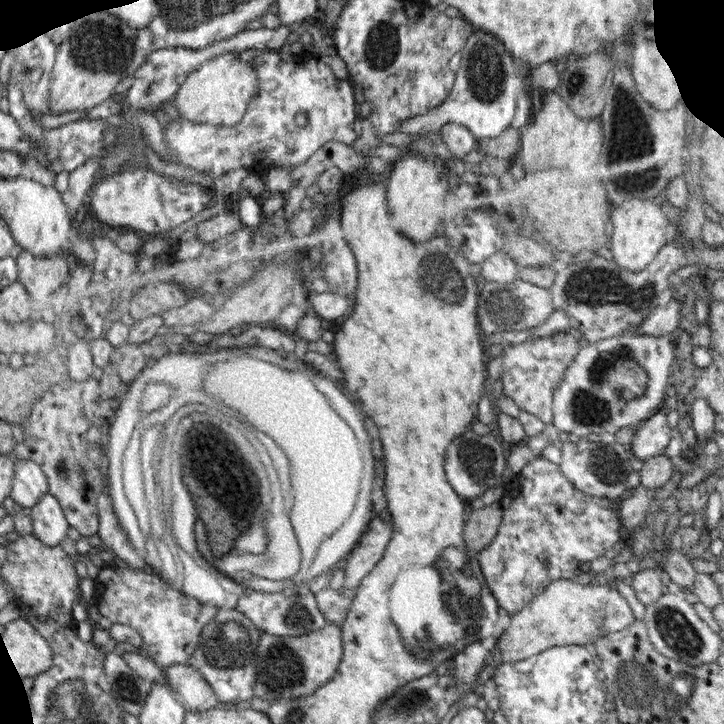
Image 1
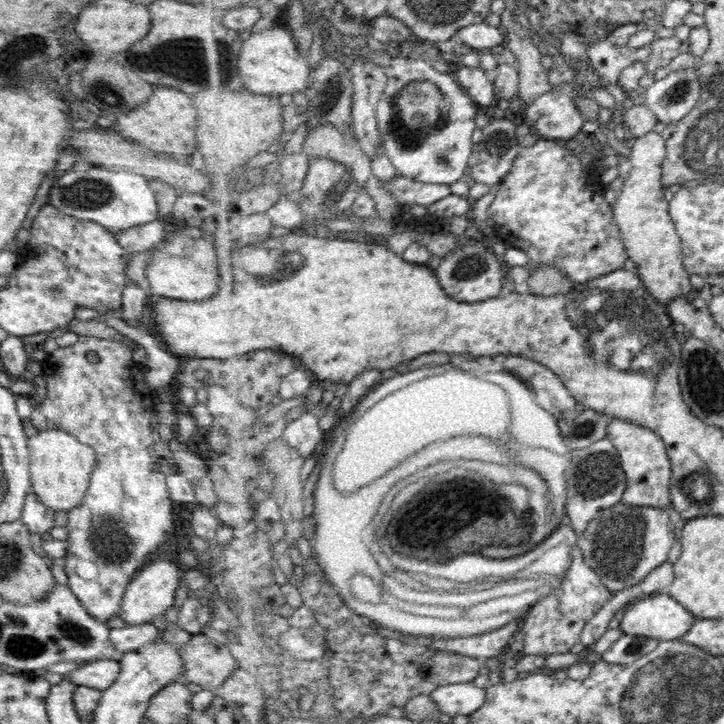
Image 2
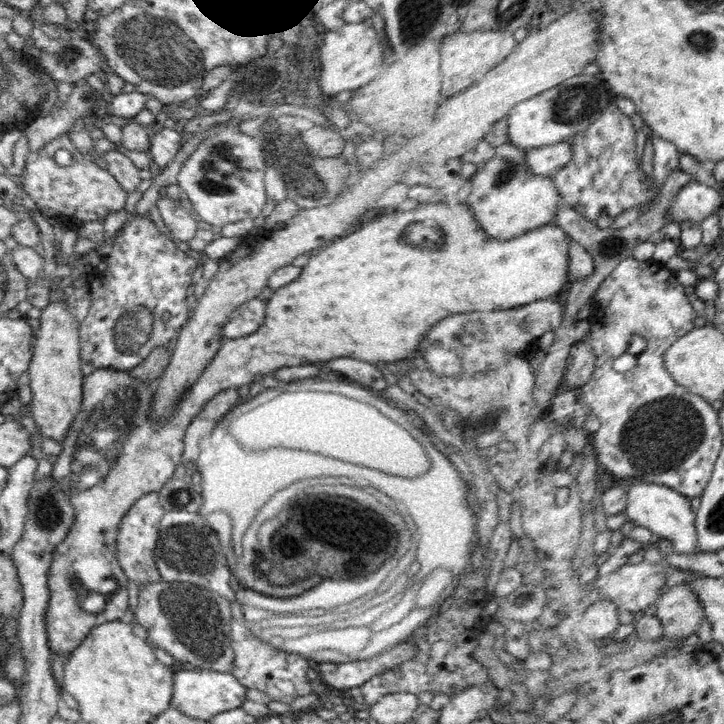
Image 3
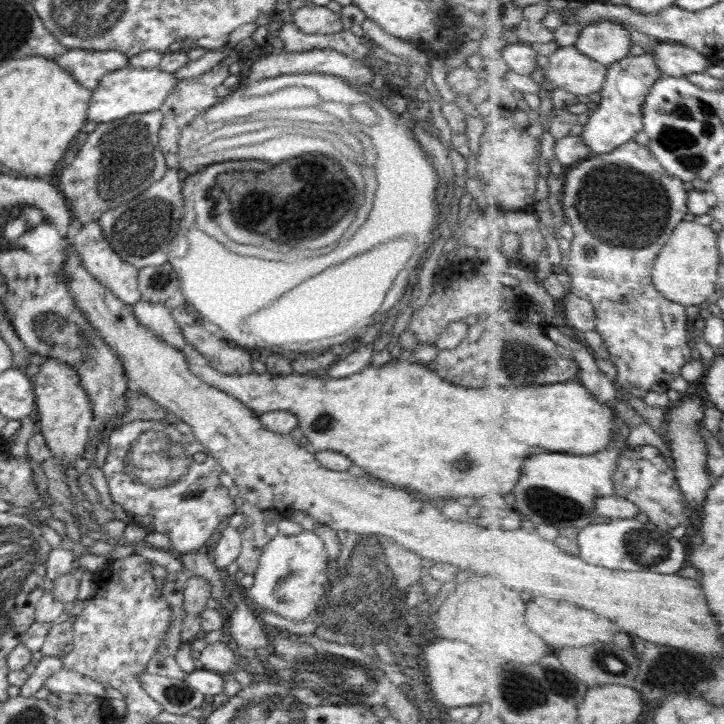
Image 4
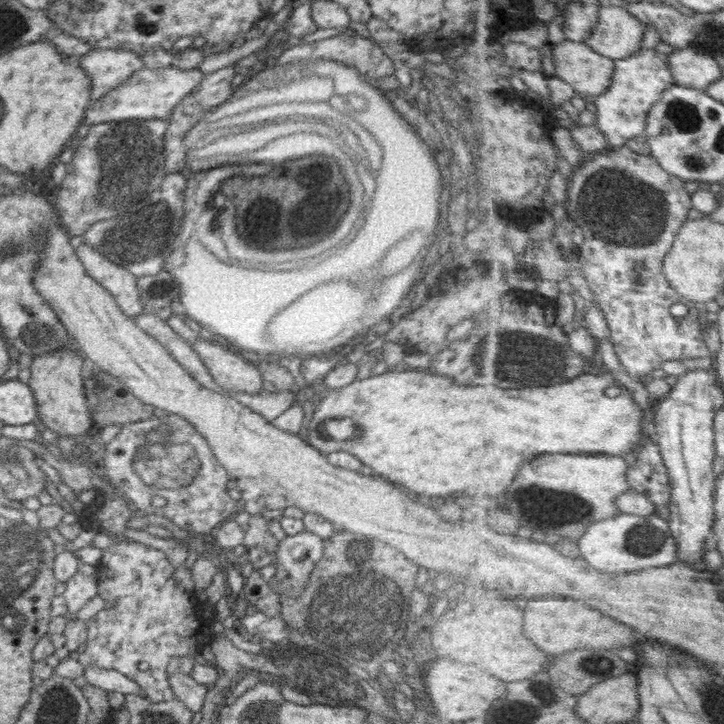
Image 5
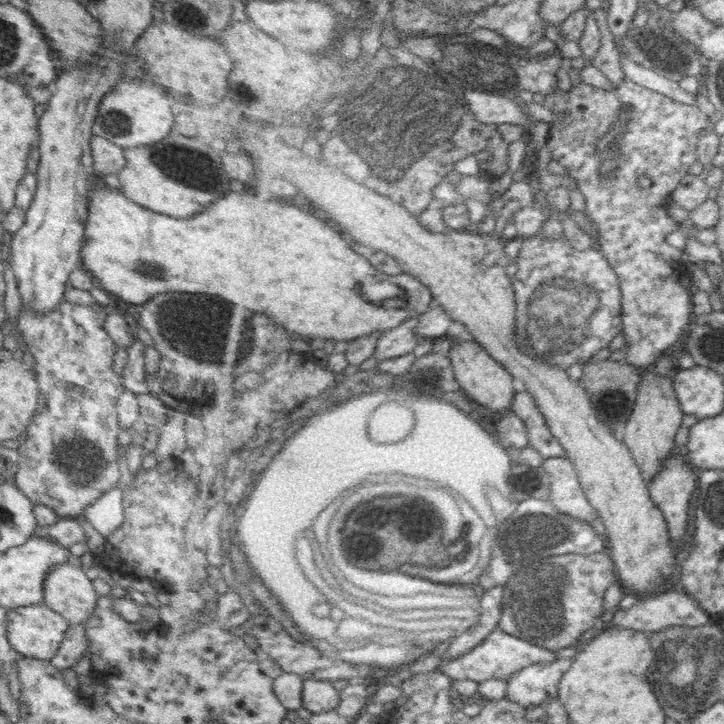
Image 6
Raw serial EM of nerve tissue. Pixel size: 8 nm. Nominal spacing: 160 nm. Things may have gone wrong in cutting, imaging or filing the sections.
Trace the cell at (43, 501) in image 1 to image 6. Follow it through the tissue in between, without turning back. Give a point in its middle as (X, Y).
(318, 695)

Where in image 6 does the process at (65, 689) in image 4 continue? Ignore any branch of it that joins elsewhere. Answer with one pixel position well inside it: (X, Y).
(643, 76)

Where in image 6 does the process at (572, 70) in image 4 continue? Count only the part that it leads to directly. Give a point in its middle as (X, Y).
(66, 589)

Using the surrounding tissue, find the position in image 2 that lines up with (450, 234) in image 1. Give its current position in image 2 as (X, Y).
(250, 254)

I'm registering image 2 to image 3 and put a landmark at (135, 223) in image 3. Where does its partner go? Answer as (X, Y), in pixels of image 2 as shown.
(531, 150)

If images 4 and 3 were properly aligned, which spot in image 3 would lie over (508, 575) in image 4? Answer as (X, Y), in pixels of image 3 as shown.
(438, 117)

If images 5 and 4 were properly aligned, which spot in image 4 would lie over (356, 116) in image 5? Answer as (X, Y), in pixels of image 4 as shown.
(359, 123)

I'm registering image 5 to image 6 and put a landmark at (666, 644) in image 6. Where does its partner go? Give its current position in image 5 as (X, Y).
(0, 149)

